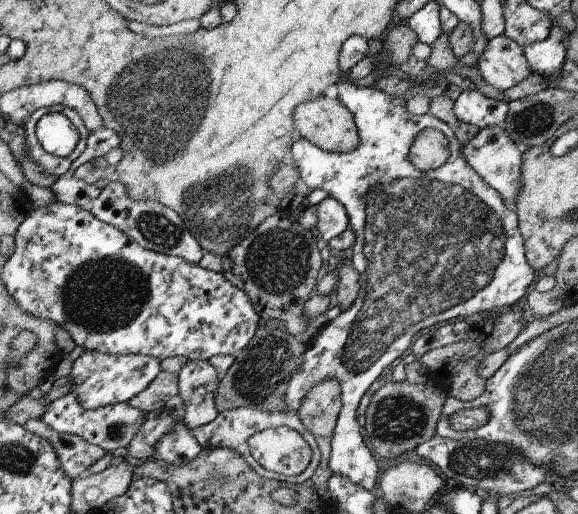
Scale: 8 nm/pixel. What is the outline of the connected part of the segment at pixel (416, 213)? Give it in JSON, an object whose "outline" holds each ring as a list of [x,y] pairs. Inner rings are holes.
{"outline":[[[360,35],[351,36],[341,48],[339,56],[339,66],[343,71],[343,77],[341,81],[336,84],[338,88],[338,99],[341,103],[355,116],[357,133],[359,136],[359,145],[353,150],[348,152],[330,152],[321,148],[318,148],[316,145],[313,145],[310,141],[307,141],[305,138],[297,137],[293,143],[293,147],[290,147],[292,152],[292,157],[294,162],[296,162],[297,167],[300,172],[300,178],[304,180],[304,183],[312,190],[323,190],[327,192],[329,196],[333,199],[336,199],[345,209],[346,214],[348,215],[349,220],[349,229],[355,234],[356,242],[354,243],[354,256],[352,257],[351,265],[356,269],[356,272],[360,275],[359,285],[360,292],[358,298],[354,301],[354,304],[346,311],[342,312],[336,319],[328,321],[328,323],[318,332],[308,343],[306,343],[307,349],[303,354],[303,363],[299,370],[295,370],[293,375],[290,375],[290,384],[288,385],[288,390],[286,391],[286,404],[288,405],[288,411],[260,411],[257,406],[241,406],[240,408],[234,410],[227,410],[220,412],[219,415],[207,425],[198,427],[197,429],[192,430],[194,438],[198,441],[198,444],[202,449],[217,449],[217,448],[227,448],[228,450],[237,452],[245,461],[246,464],[262,478],[266,479],[275,479],[277,481],[288,482],[292,481],[295,484],[302,484],[305,480],[311,479],[315,470],[318,468],[319,461],[321,460],[321,452],[317,448],[317,443],[311,433],[304,427],[304,425],[299,420],[299,408],[301,407],[304,397],[317,385],[323,383],[325,380],[335,380],[339,384],[340,396],[341,396],[341,411],[338,415],[338,420],[336,423],[336,429],[332,437],[332,453],[330,456],[330,468],[333,474],[339,474],[340,476],[348,477],[353,484],[359,484],[361,488],[366,489],[367,491],[372,491],[376,493],[376,486],[379,475],[378,461],[374,459],[374,455],[370,453],[370,449],[364,444],[364,439],[360,431],[360,425],[357,423],[358,417],[358,407],[360,401],[364,394],[372,383],[380,377],[384,369],[388,367],[395,359],[403,357],[407,354],[411,348],[410,343],[412,343],[412,337],[416,335],[422,329],[428,329],[429,327],[434,327],[437,323],[442,323],[442,321],[450,321],[450,319],[458,319],[458,317],[470,317],[470,315],[476,315],[476,313],[488,313],[490,314],[493,310],[504,311],[511,306],[514,306],[518,300],[520,300],[525,294],[529,293],[529,287],[532,285],[535,277],[535,270],[528,264],[528,261],[525,257],[525,248],[523,245],[524,239],[520,234],[518,228],[517,214],[514,211],[510,211],[504,205],[502,197],[497,194],[497,192],[490,186],[484,179],[480,178],[480,175],[470,167],[470,165],[465,161],[465,158],[461,154],[462,147],[460,143],[456,140],[455,134],[452,132],[452,129],[442,121],[439,121],[436,117],[432,115],[425,114],[420,116],[412,116],[408,111],[406,106],[406,99],[404,98],[390,98],[386,93],[383,93],[381,90],[376,90],[372,86],[360,86],[354,85],[352,80],[347,77],[347,71],[350,67],[356,65],[359,61],[364,59],[369,55],[370,47],[368,46],[369,39],[361,37]],[[433,128],[434,130],[440,131],[446,138],[449,144],[449,153],[450,157],[444,163],[444,166],[431,170],[430,172],[420,172],[409,159],[410,149],[412,148],[413,140],[426,129]],[[279,426],[287,426],[292,430],[295,430],[297,433],[300,433],[303,436],[303,439],[310,445],[313,450],[312,461],[310,461],[309,467],[298,476],[295,476],[291,480],[291,477],[286,477],[285,475],[278,474],[273,471],[265,470],[259,465],[248,451],[247,440],[256,433],[265,431],[269,428],[276,428]]]}

